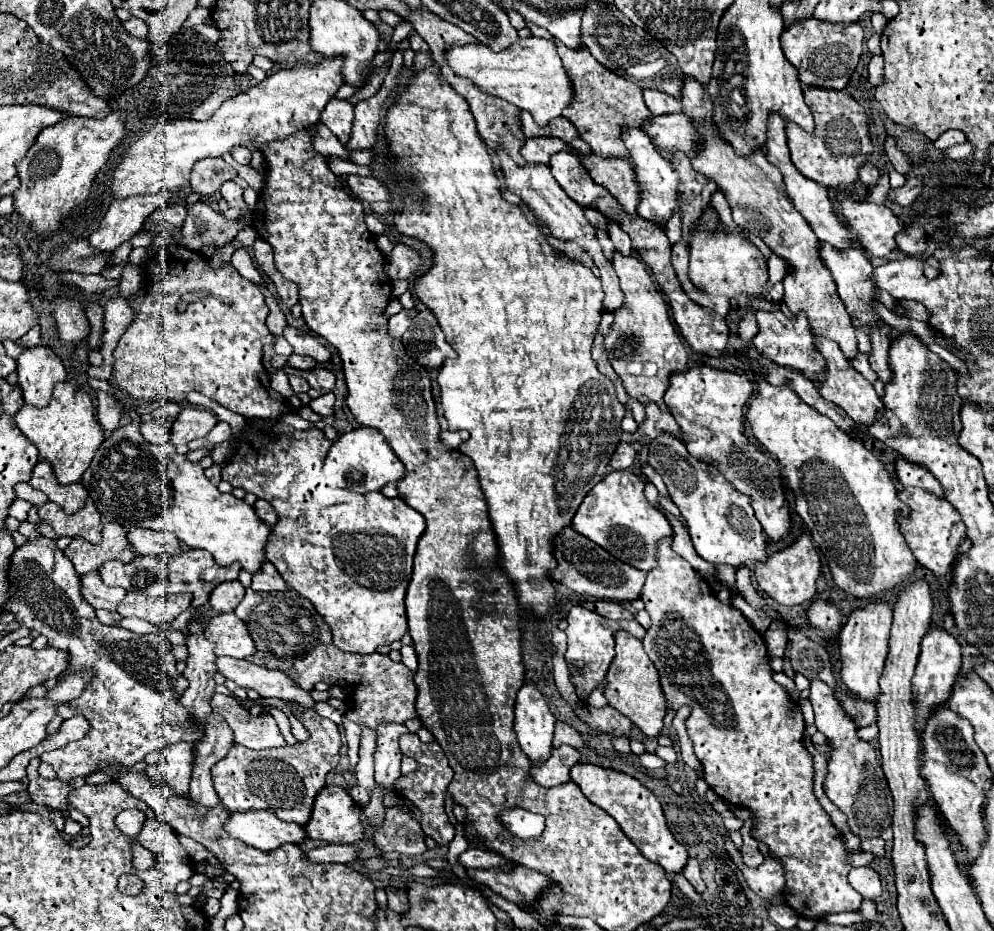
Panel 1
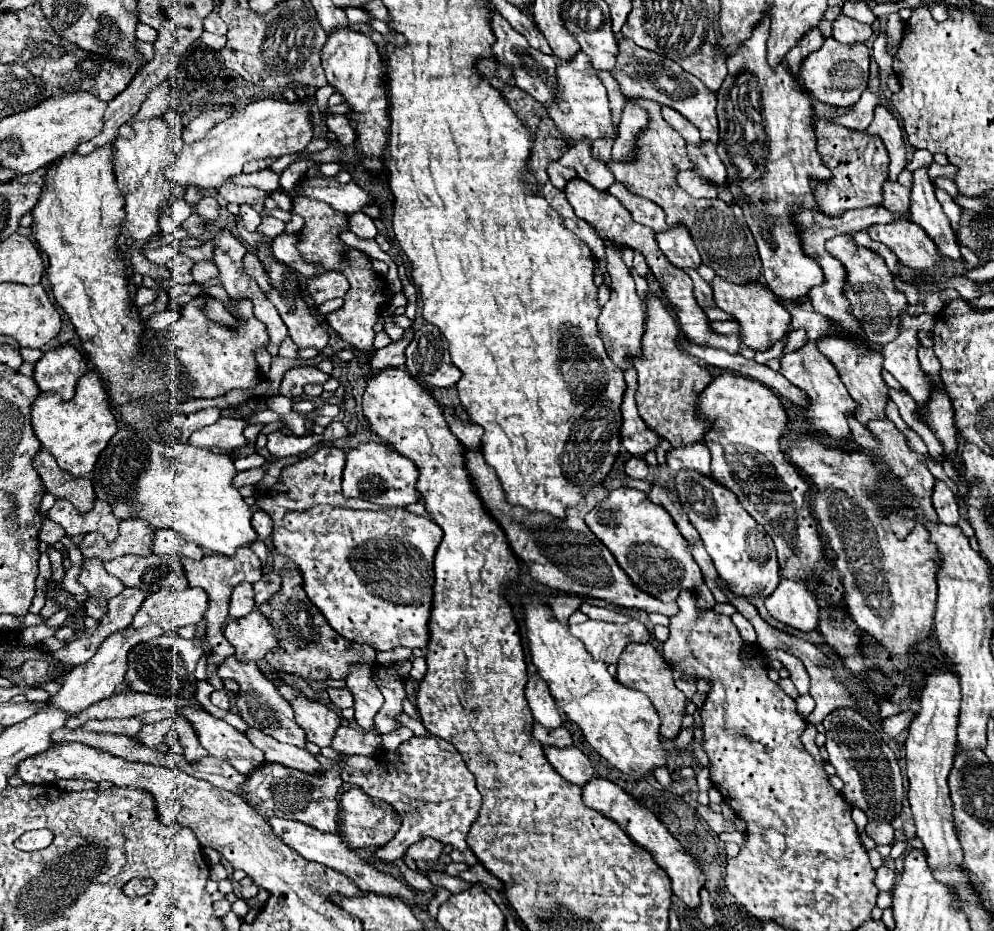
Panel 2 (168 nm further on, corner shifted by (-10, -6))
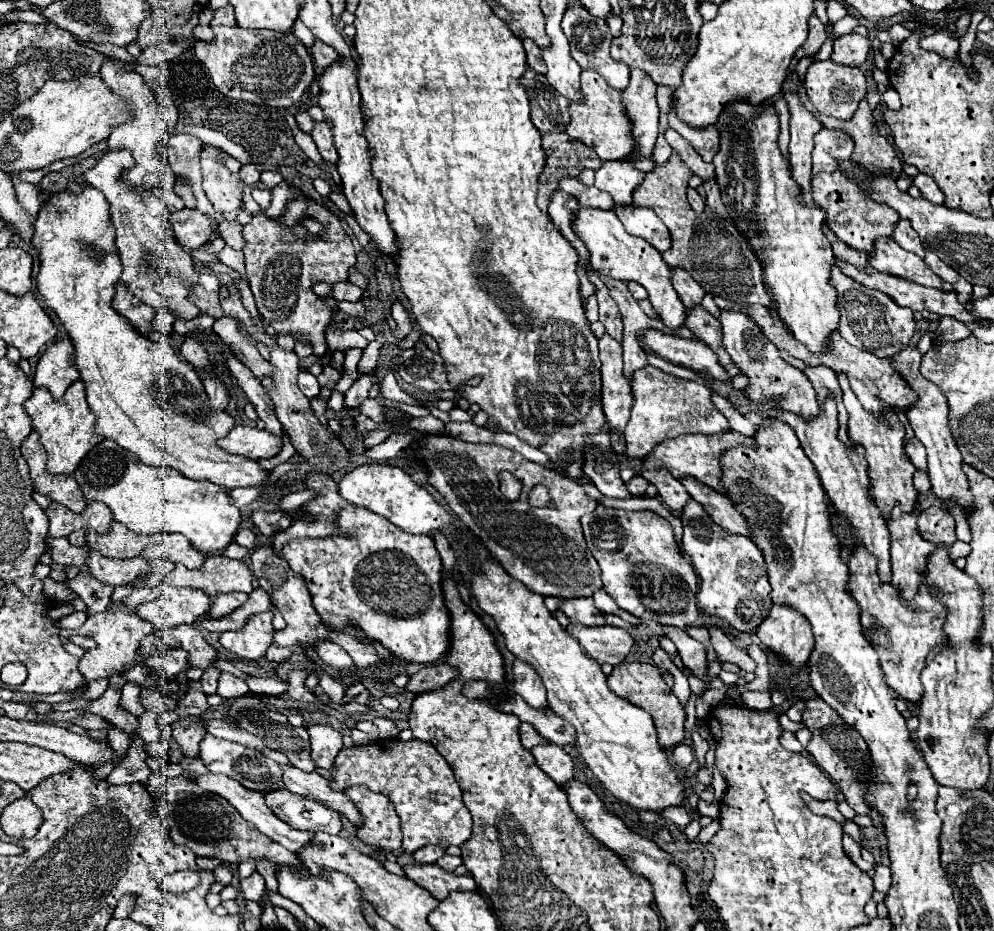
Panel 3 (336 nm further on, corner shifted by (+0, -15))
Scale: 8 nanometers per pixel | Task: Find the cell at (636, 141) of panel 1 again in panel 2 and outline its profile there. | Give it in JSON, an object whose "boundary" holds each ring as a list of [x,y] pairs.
{"boundary":[[[674,227],[664,233],[656,233],[656,241],[668,261],[678,269],[698,269],[702,259],[690,239],[686,235],[686,227]]]}

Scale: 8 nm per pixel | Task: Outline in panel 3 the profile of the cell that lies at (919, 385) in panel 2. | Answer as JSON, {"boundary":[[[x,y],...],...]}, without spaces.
{"boundary":[[[904,350],[904,352],[898,352],[896,356],[892,356],[892,364],[896,364],[896,372],[900,372],[900,376],[904,376],[904,382],[918,396],[918,402],[912,404],[906,418],[908,418],[916,438],[928,450],[928,476],[930,476],[932,490],[936,492],[936,496],[942,498],[942,500],[946,500],[950,496],[956,496],[958,504],[964,510],[968,510],[970,504],[972,504],[972,494],[968,492],[968,480],[966,480],[966,476],[962,472],[960,450],[958,450],[952,434],[950,434],[950,428],[948,428],[948,404],[946,404],[944,394],[920,374],[920,370],[918,370],[920,360],[922,360],[922,354],[918,350]]]}

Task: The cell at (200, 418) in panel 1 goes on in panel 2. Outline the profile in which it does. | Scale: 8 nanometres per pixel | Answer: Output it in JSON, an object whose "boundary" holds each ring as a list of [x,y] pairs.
{"boundary":[[[222,417],[218,423],[210,427],[202,427],[192,433],[190,445],[194,447],[218,447],[218,449],[238,449],[246,447],[248,441],[244,437],[244,429],[248,421],[244,417]]]}

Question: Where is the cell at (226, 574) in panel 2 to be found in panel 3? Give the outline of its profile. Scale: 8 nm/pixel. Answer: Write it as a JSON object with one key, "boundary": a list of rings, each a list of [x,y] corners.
{"boundary":[[[224,554],[208,556],[204,566],[198,570],[186,570],[186,566],[176,564],[176,568],[166,576],[166,584],[176,588],[198,588],[204,590],[214,604],[220,592],[252,592],[252,572],[244,562],[232,560]]]}

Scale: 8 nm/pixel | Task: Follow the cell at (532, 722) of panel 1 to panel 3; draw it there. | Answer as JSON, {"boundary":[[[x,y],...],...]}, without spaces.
{"boundary":[[[522,660],[514,662],[514,690],[532,708],[540,708],[540,710],[548,708],[546,688],[544,688],[540,676],[532,670],[530,664],[526,664]]]}

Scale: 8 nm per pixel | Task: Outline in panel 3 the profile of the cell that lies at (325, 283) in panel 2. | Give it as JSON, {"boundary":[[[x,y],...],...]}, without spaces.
{"boundary":[[[350,282],[346,284],[334,284],[332,286],[332,300],[336,302],[342,302],[342,300],[348,300],[348,302],[358,302],[360,296],[362,296],[362,290]]]}

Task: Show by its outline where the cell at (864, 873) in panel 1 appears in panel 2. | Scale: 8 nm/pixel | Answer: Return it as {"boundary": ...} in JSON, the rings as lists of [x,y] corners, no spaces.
{"boundary":[[[882,865],[876,873],[876,887],[880,887],[880,891],[890,891],[896,883],[896,871]]]}

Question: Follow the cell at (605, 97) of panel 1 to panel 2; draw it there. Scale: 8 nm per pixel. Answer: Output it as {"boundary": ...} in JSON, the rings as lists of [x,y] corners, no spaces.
{"boundary":[[[642,99],[642,107],[650,107],[650,129],[646,129],[646,135],[642,135],[642,151],[638,151],[638,159],[634,159],[630,167],[622,167],[622,163],[614,161],[608,163],[616,181],[626,185],[634,195],[646,197],[660,205],[666,213],[668,227],[684,225],[694,245],[698,247],[702,263],[712,267],[718,277],[738,285],[758,283],[762,279],[762,261],[756,249],[754,235],[750,233],[746,223],[740,223],[734,217],[728,203],[720,199],[694,199],[678,187],[676,173],[684,169],[694,169],[694,163],[690,161],[686,151],[686,141],[664,121],[658,103]]]}

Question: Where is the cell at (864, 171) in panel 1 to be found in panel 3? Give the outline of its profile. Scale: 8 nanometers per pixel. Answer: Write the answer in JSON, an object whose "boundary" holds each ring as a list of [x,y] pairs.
{"boundary":[[[898,220],[892,238],[908,252],[916,252],[920,258],[924,258],[924,246],[920,244],[920,238],[916,236],[916,232],[912,230],[912,226],[908,224],[908,220]]]}

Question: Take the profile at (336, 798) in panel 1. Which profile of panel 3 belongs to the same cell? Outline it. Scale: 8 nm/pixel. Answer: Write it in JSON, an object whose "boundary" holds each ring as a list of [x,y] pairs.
{"boundary":[[[352,786],[346,790],[346,794],[362,816],[362,824],[356,828],[356,836],[372,848],[396,852],[402,844],[402,832],[392,802],[386,796],[370,792],[362,786]]]}

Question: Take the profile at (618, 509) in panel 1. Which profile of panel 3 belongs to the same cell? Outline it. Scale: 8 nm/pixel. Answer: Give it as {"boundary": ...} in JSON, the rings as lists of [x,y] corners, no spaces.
{"boundary":[[[600,504],[594,512],[582,516],[582,528],[584,528],[586,544],[602,568],[604,590],[612,596],[612,600],[622,610],[634,614],[640,620],[674,624],[680,628],[686,628],[698,622],[696,572],[692,564],[678,552],[672,528],[664,518],[660,518],[658,514],[650,510],[628,512],[628,510],[618,510],[618,508],[606,508]]]}

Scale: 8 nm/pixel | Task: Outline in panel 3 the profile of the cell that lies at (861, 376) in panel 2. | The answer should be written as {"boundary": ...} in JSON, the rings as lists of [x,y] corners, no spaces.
{"boundary":[[[838,372],[838,382],[842,388],[842,400],[844,406],[848,410],[848,436],[852,442],[862,444],[866,450],[866,462],[868,462],[868,476],[870,476],[870,488],[872,488],[872,498],[874,504],[882,510],[884,520],[888,520],[890,510],[894,508],[894,504],[900,504],[900,508],[904,512],[912,512],[914,504],[918,500],[918,492],[912,484],[912,476],[914,476],[914,464],[908,460],[908,456],[904,454],[904,426],[898,420],[898,416],[884,408],[882,410],[882,418],[886,422],[880,422],[880,418],[868,410],[862,408],[862,404],[858,402],[858,398],[854,396],[854,392],[848,386],[848,378],[844,372]]]}

